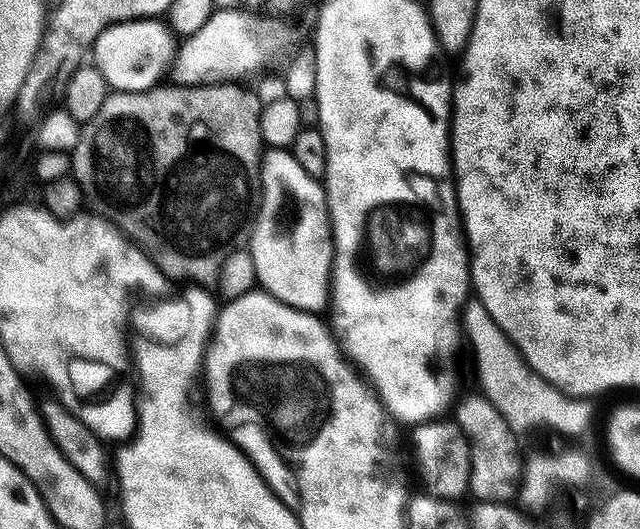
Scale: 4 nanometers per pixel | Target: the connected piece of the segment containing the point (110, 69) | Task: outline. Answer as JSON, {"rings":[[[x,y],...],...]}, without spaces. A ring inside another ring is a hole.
{"rings":[[[155,18],[123,20],[119,24],[111,24],[95,39],[93,63],[97,70],[101,70],[108,89],[117,92],[144,92],[160,83],[163,70],[166,66],[168,69],[177,51],[177,40],[159,22]]]}

